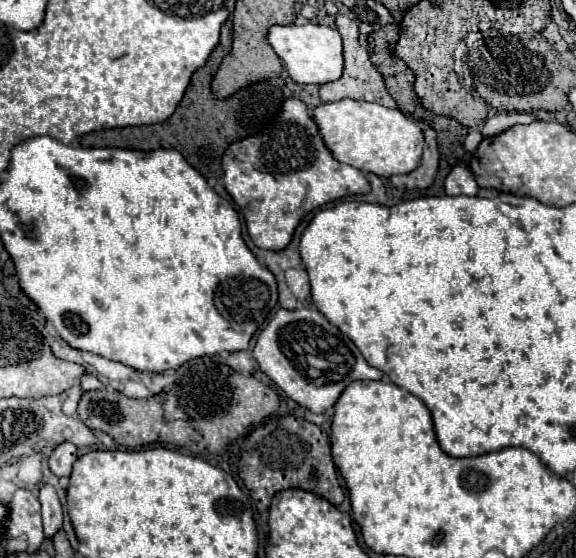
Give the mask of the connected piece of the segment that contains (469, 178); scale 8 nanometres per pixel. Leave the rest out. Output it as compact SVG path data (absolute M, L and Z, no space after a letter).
M455 165L445 179L447 195L477 195L477 191L479 191L479 187L467 165Z

